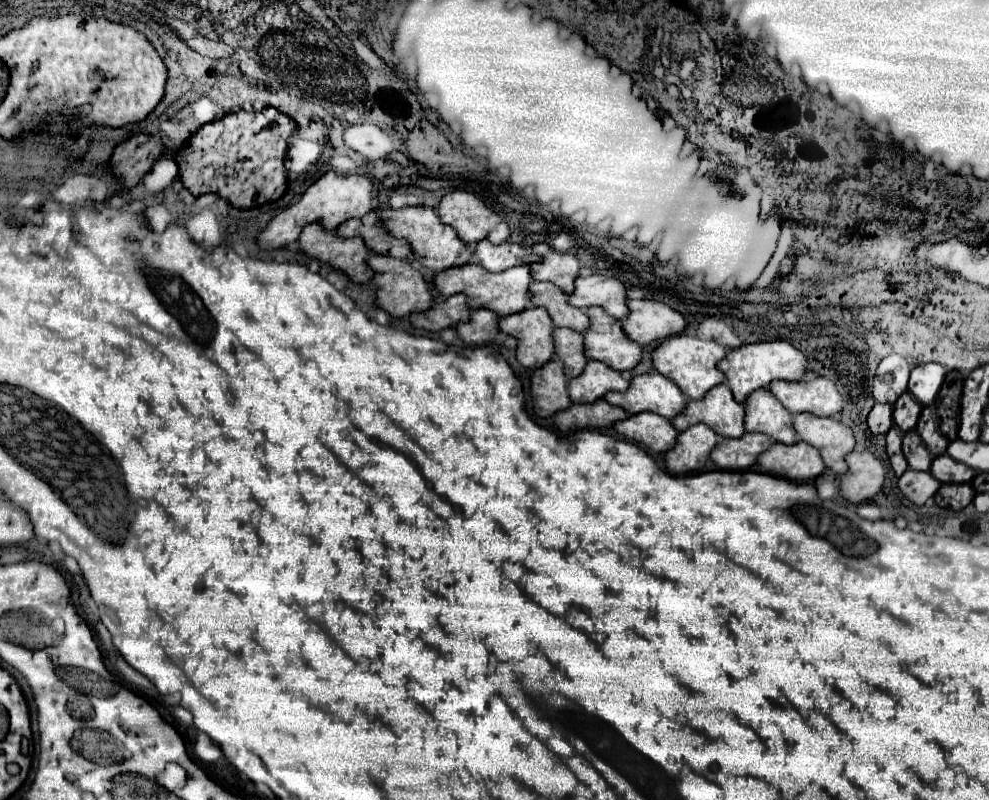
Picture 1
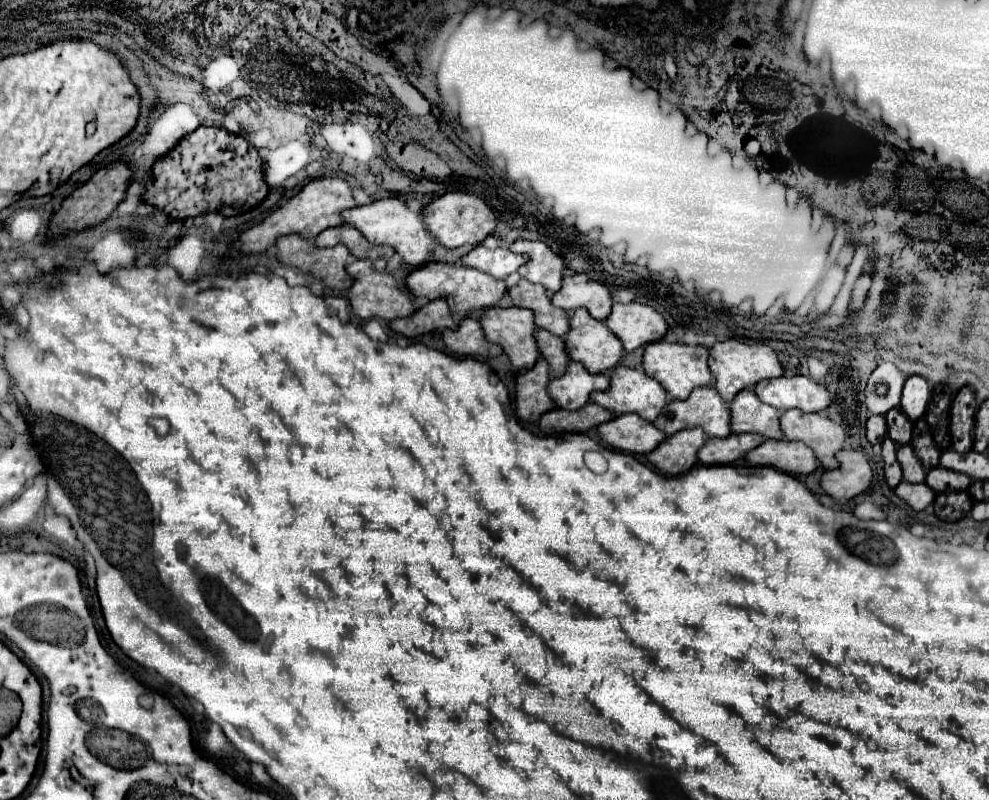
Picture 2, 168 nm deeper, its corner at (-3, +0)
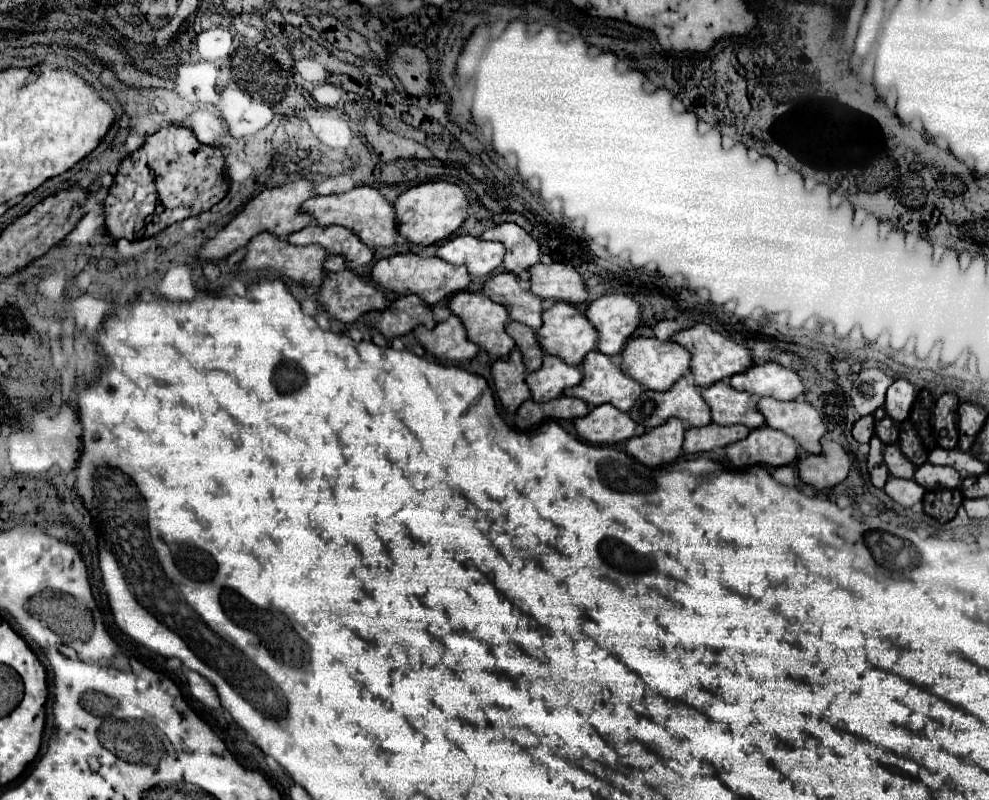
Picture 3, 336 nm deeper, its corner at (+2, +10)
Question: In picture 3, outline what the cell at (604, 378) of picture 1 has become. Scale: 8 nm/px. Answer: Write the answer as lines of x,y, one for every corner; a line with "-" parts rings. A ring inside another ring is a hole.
545,355
541,369
527,373
527,385
531,399
537,403
551,401
563,393
563,389
573,387
581,381
581,369
563,363
555,355

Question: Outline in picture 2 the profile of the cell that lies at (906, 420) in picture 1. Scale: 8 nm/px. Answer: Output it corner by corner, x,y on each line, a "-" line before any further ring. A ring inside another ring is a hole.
900,407
890,409
886,413
886,425
888,425
890,439
894,439
898,445
910,443
910,439
912,439
912,421
904,415
904,411
900,411

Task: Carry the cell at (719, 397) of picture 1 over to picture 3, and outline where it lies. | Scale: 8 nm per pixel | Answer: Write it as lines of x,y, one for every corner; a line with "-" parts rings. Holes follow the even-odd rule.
685,377
667,391
643,391
635,401
633,409
629,409
633,421
643,425
645,429
653,429
663,425
669,417
677,417
691,427
703,427
711,423
709,407
703,401
699,387
689,385

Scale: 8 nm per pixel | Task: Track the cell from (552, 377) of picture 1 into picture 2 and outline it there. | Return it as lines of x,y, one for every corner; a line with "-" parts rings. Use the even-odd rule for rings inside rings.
538,359
536,365
516,379
516,413
522,421
538,423
540,417
554,409
556,403
548,393
548,365
546,359

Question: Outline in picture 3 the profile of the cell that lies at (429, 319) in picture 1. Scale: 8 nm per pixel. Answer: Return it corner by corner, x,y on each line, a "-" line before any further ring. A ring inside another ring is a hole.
407,295
395,299
387,309
373,313
369,325
377,329
385,339
393,339
409,333
417,325
433,329
435,319
429,305
425,305
417,295

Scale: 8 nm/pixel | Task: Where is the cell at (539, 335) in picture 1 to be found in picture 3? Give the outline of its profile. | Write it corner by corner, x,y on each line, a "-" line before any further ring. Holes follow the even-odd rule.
461,291
461,293
455,293
453,297
449,297
449,309
453,315
457,315
461,319
463,327
467,329
467,339
473,341
475,345
479,345
481,349
485,349
487,353
491,353
499,359
505,359
507,353
515,347
513,339
505,333
505,323
509,321
509,311
503,305
493,303
491,299
487,299
481,293

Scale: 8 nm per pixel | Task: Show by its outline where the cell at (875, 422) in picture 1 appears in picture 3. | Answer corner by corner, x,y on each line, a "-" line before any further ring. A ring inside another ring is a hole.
865,415
859,421
855,421
855,425
851,429
851,435
857,443
867,443
873,437
873,417

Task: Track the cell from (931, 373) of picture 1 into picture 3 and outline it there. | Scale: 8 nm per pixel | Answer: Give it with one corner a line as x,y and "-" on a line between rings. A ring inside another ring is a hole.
897,379
887,391
887,401
883,409
885,413
889,413
889,417
893,417
895,423
901,423
909,415
913,399
915,399
913,385
905,379

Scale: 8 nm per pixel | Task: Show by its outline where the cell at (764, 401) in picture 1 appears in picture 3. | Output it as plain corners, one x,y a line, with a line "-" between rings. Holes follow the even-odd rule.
717,381
709,389
701,389
701,397
711,409
711,421
717,425
745,425
757,429
765,425
757,411
757,401
745,391
735,391
727,381

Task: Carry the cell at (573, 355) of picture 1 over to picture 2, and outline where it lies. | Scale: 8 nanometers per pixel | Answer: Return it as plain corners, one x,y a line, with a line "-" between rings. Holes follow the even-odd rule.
538,329
534,333
534,337
538,339
538,347
540,347
544,359
550,363
550,377
552,379
562,377
570,363
570,355
566,351
566,341
544,329

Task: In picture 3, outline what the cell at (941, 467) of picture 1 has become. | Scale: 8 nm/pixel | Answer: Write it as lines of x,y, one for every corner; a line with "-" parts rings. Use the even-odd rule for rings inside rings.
925,463
925,465
917,467
915,481
921,487
925,487
927,491
933,491
933,489
955,489
961,483
961,475
953,467
939,467
939,465

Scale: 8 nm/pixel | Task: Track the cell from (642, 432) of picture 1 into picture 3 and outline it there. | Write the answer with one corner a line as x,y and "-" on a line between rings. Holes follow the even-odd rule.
599,405
585,417
575,419
573,425
581,439
597,445
613,445
645,433
641,425
637,425
627,413
615,409
613,405

